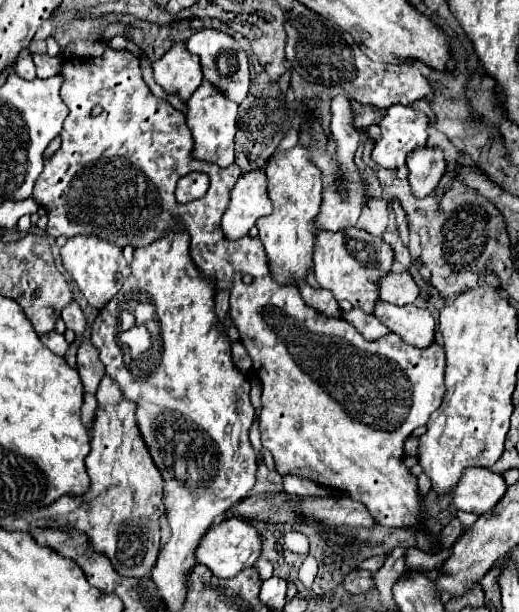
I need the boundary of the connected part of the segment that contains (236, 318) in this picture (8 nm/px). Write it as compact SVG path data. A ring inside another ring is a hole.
M106 49L102 57L68 57L64 67L62 67L62 77L64 77L64 83L62 83L62 101L66 103L66 107L70 109L70 115L66 117L64 121L64 129L60 133L60 139L62 139L62 147L52 155L52 157L46 157L44 159L44 169L38 177L38 183L34 185L34 193L32 193L32 199L46 209L46 215L48 215L48 227L46 227L46 233L52 235L54 239L58 237L74 237L74 235L94 235L94 237L104 237L106 241L110 243L116 243L120 249L124 249L126 245L132 245L134 249L138 247L146 247L146 245L152 245L156 239L164 237L168 231L174 231L174 233L188 233L190 235L190 257L194 261L194 265L198 267L198 271L202 273L204 279L210 279L216 287L216 291L230 291L230 319L234 323L234 327L238 329L240 333L240 343L246 347L250 359L252 359L252 369L256 373L256 377L260 379L262 383L262 409L260 409L260 433L262 433L262 447L268 449L274 457L274 463L276 463L276 471L280 475L296 475L296 477L304 477L304 479L310 479L314 481L316 485L322 485L322 487L332 487L332 489L340 489L340 491L348 491L352 499L356 501L362 501L362 505L366 505L366 509L370 511L370 515L374 517L376 523L380 525L388 525L388 527L406 527L406 525L416 525L418 523L418 513L420 513L420 495L418 495L418 487L416 487L416 477L410 475L410 469L406 469L402 465L402 443L404 439L416 429L416 427L422 427L428 423L428 417L434 409L438 409L438 405L442 403L442 397L444 397L444 347L434 341L430 347L426 349L418 349L418 347L412 347L412 345L406 345L402 339L398 339L394 333L388 333L376 341L368 341L362 337L362 333L352 325L348 323L346 319L342 317L328 317L324 313L318 313L316 309L308 307L304 303L304 299L300 297L300 291L296 289L296 285L278 285L272 277L270 277L270 269L268 269L268 259L266 259L266 253L264 253L264 247L262 247L262 241L260 239L240 239L240 241L226 241L224 235L222 235L222 229L220 229L220 217L224 213L224 209L228 207L228 201L230 201L230 189L234 187L238 175L242 173L238 165L230 165L226 169L218 167L218 165L210 165L210 163L204 163L204 161L194 161L190 157L190 151L192 151L192 137L190 137L190 129L186 127L186 119L184 115L174 109L168 101L164 99L158 99L152 95L150 87L144 83L142 79L142 73L140 73L140 63L138 63L138 57L132 55L130 51L112 51L112 49ZM100 105L102 107L102 113L98 117L92 115L92 109ZM190 171L202 171L210 177L210 189L208 193L202 197L202 199L196 199L192 203L178 203L176 197L174 197L174 191L176 191L176 183L180 177L188 175ZM244 275L252 275L254 277L254 283L252 285L244 285L242 283L242 277Z

